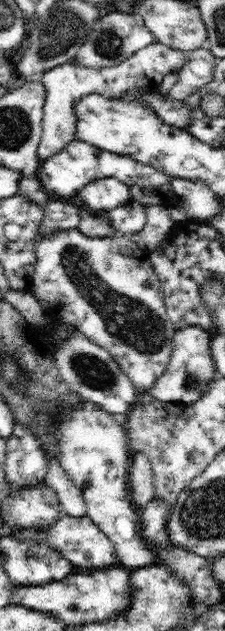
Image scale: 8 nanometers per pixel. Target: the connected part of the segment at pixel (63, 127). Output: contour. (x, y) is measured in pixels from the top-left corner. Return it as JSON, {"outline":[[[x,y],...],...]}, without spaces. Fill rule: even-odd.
{"outline":[[[157,41],[147,47],[135,52],[129,59],[125,59],[113,67],[89,68],[70,62],[63,64],[49,71],[36,76],[36,79],[44,85],[46,98],[44,101],[44,116],[42,117],[42,138],[38,143],[39,161],[47,160],[53,154],[62,151],[65,146],[74,139],[75,124],[75,102],[78,102],[84,95],[99,94],[104,98],[113,100],[141,88],[145,90],[156,89],[161,83],[162,77],[170,71],[178,71],[187,61],[186,52],[171,49]]]}

